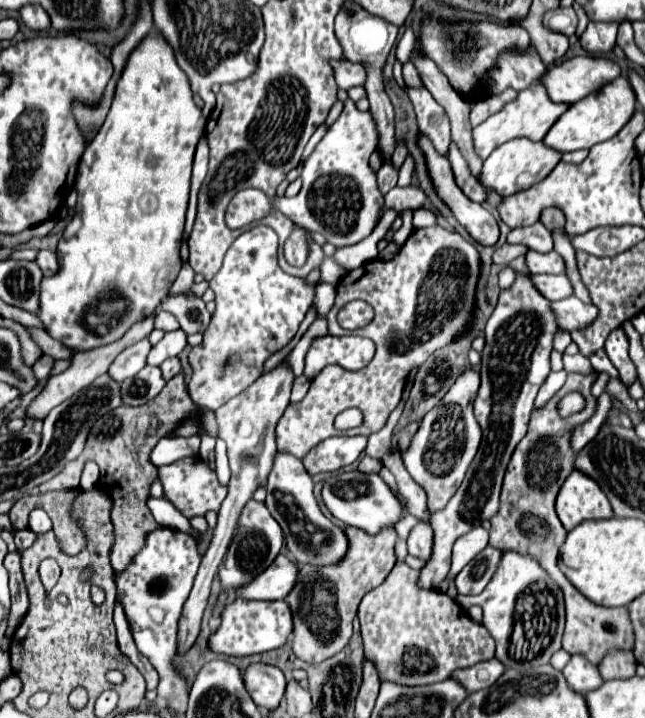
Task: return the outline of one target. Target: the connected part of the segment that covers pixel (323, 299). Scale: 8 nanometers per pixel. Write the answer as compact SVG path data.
M331 283L317 285L317 297L313 301L315 307L317 307L317 317L325 317L327 315L327 311L333 307L335 293L337 293L337 289Z

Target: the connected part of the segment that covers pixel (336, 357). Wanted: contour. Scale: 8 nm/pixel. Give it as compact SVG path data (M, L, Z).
M325 335L321 339L315 339L309 347L309 353L305 357L305 375L313 379L325 365L349 365L349 369L361 369L363 365L369 365L375 355L375 343L365 337L333 337Z

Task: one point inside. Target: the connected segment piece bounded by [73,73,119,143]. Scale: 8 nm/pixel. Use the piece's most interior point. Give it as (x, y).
(89, 118)

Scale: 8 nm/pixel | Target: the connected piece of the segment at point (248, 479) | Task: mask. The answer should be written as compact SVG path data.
M281 361L275 369L271 369L269 373L263 373L251 387L247 387L247 391L239 393L237 397L233 397L231 401L227 401L223 407L219 407L215 411L215 419L217 419L217 427L219 427L217 435L227 443L227 453L229 453L229 465L231 465L229 495L223 501L213 541L201 561L193 591L191 591L189 599L185 601L181 619L179 619L179 635L177 635L179 651L177 651L177 655L187 653L199 635L201 617L203 617L203 611L205 611L205 605L209 599L209 591L211 591L211 581L217 575L217 567L227 551L227 543L231 541L231 535L235 531L235 523L239 519L239 511L243 509L243 503L247 503L253 497L255 489L267 481L267 475L271 471L271 459L275 457L275 451L277 451L275 425L289 405L293 379L295 379L295 375L293 375L291 367L285 361Z

